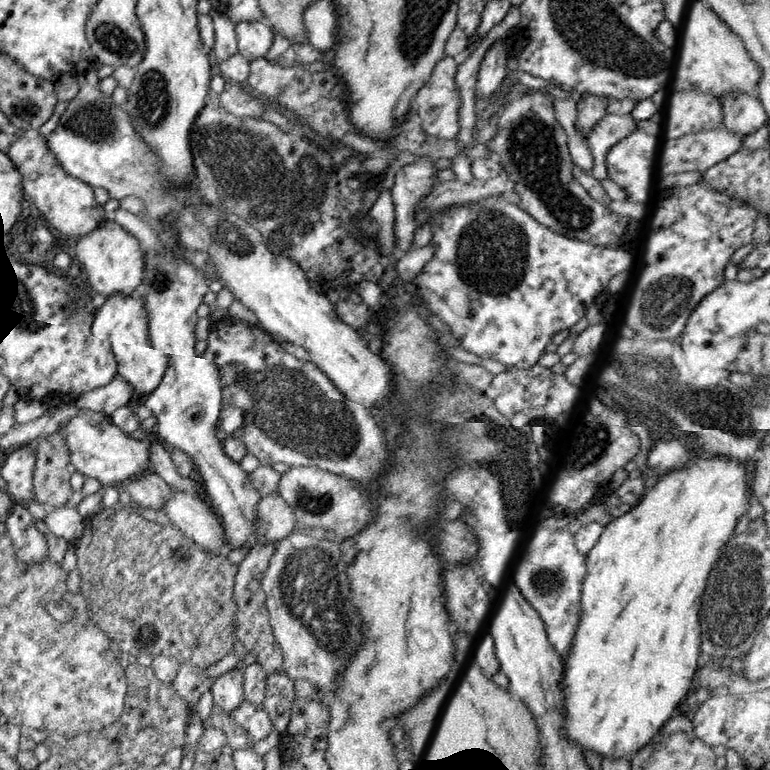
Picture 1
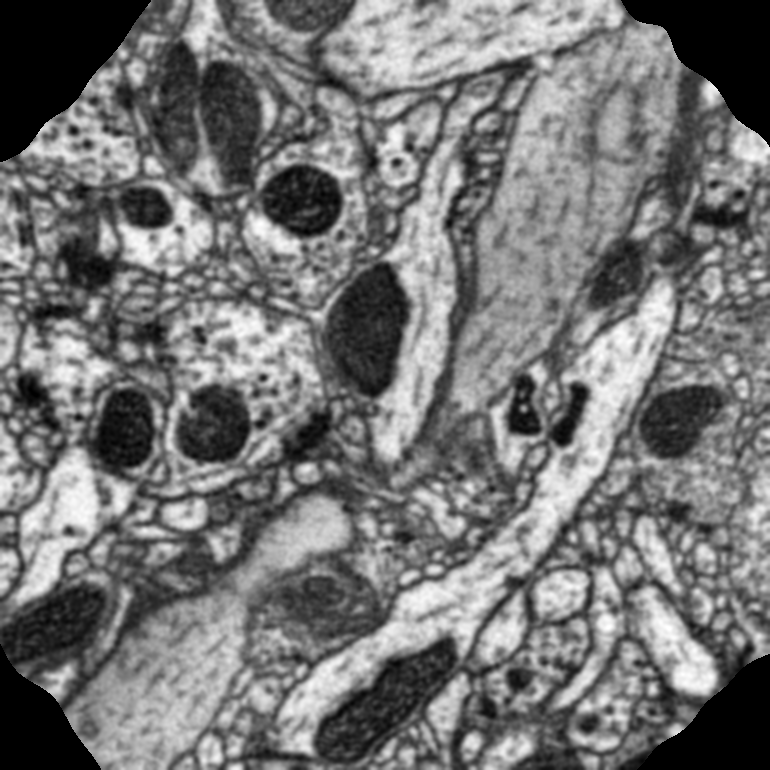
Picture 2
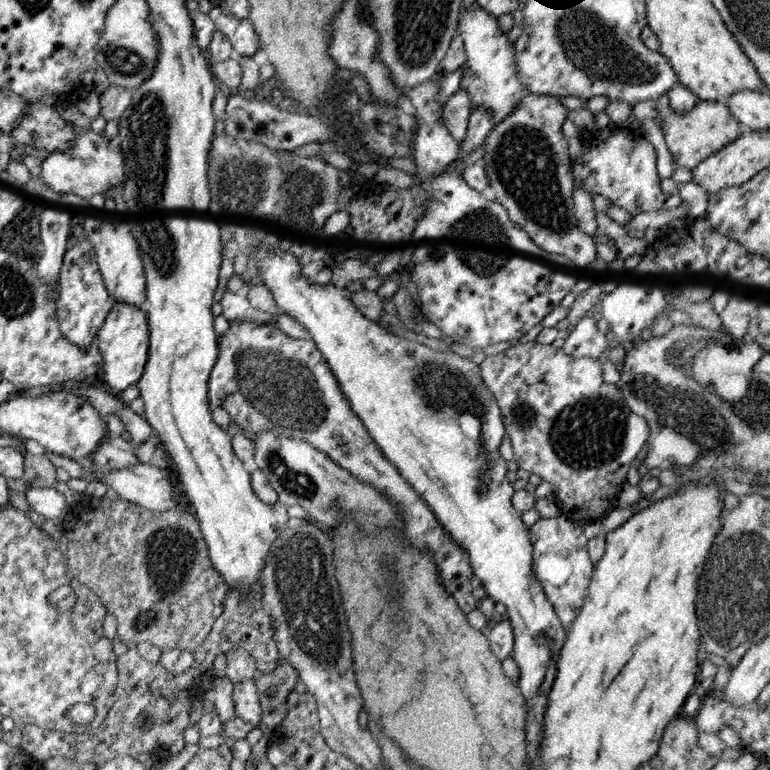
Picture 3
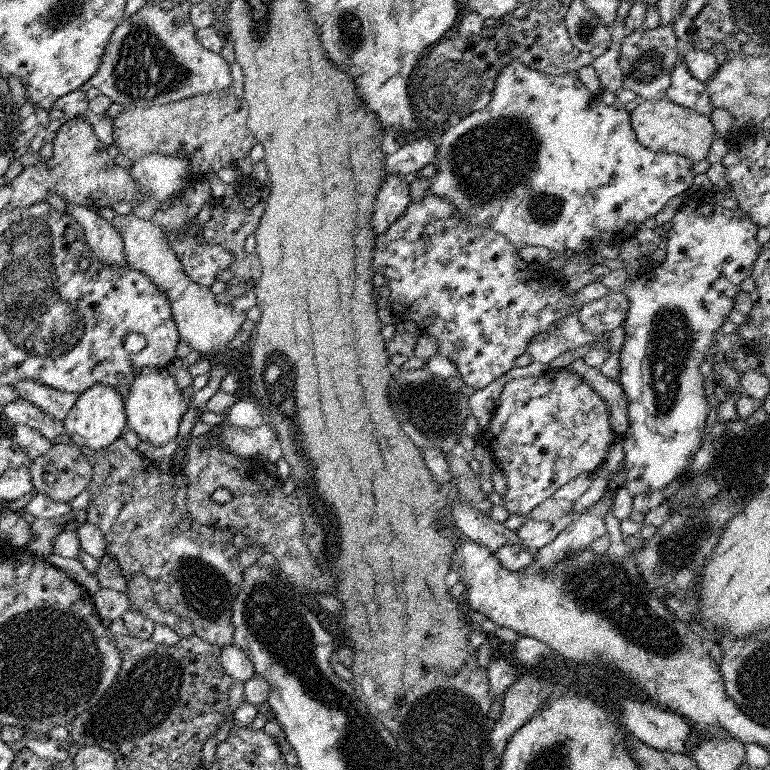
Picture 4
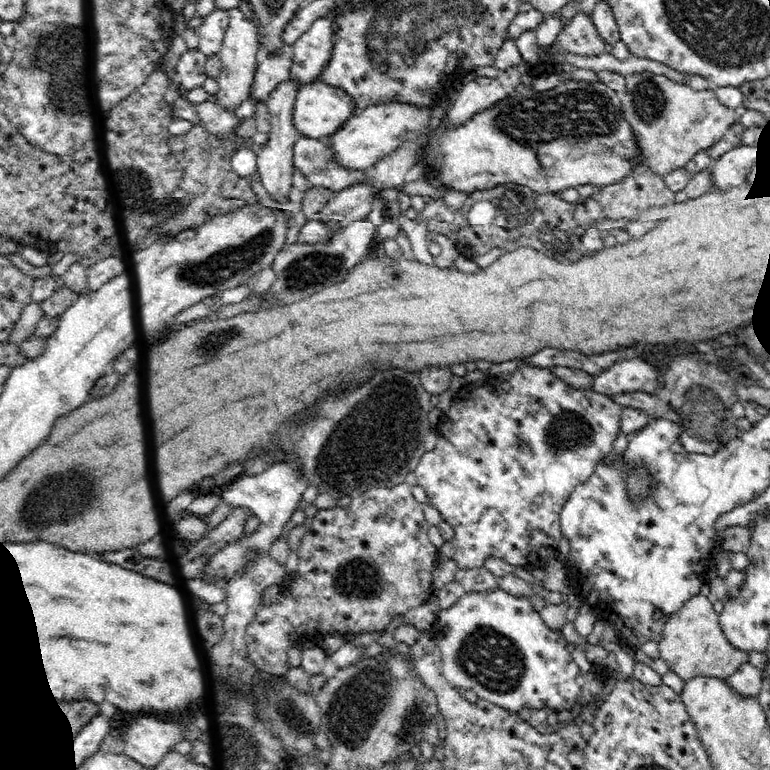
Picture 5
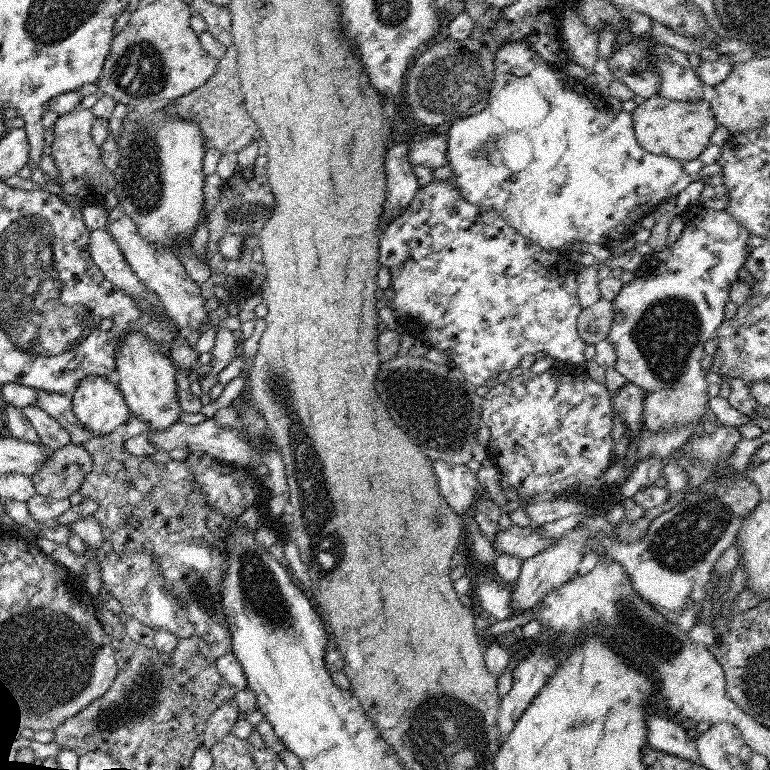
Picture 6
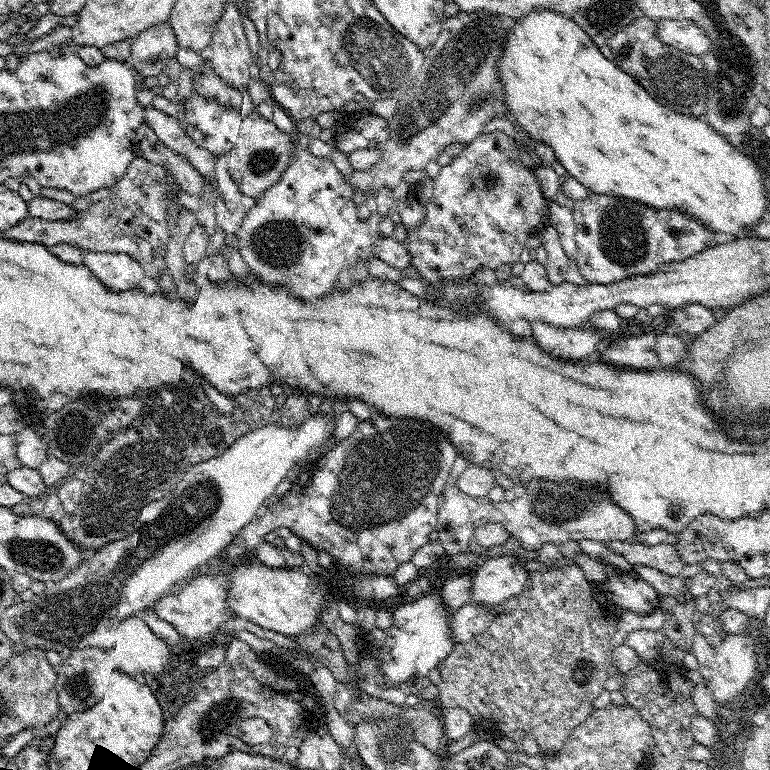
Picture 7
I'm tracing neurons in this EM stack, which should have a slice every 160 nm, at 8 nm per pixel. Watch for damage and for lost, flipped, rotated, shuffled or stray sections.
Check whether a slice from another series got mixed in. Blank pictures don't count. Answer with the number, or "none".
none

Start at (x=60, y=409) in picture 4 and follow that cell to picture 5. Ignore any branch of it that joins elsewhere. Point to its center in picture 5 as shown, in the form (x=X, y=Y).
(x=274, y=158)

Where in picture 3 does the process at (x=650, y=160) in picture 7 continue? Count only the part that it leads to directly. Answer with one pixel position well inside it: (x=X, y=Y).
(x=624, y=670)

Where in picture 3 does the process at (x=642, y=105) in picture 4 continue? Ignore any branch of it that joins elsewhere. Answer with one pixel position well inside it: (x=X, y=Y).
(x=708, y=127)

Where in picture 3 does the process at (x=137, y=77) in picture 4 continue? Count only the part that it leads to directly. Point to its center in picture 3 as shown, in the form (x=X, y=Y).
(x=126, y=51)

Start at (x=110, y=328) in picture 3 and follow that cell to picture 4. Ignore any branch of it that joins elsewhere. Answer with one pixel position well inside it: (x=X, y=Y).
(x=99, y=417)

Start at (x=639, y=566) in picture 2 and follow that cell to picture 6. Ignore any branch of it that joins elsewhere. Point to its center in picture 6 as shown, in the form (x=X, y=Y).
(x=50, y=433)

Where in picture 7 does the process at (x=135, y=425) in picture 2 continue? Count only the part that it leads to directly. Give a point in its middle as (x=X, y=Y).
(x=255, y=153)

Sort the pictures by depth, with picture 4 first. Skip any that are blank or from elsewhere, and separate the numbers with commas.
4, 6, 5, 2, 3, 1, 7

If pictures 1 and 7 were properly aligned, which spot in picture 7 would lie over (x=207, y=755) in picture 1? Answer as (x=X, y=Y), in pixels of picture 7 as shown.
(x=710, y=632)

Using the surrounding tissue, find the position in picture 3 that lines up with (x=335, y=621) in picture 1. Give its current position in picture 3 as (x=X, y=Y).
(x=317, y=608)

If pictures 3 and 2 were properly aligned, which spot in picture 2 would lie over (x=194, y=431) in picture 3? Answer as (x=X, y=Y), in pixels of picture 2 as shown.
(x=558, y=490)

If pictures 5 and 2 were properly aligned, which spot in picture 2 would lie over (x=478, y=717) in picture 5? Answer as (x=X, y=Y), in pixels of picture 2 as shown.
(x=130, y=156)

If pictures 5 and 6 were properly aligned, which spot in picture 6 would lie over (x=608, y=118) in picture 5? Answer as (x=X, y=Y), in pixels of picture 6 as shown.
(x=150, y=112)

